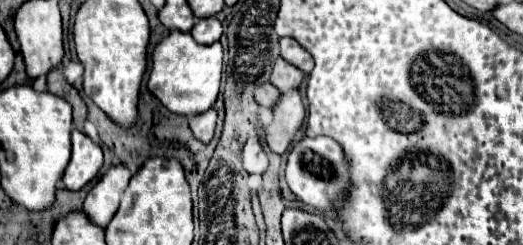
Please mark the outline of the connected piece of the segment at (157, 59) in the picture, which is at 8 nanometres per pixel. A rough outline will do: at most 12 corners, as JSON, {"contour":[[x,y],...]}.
{"contour":[[171,31],[151,53],[149,91],[179,115],[213,107],[221,43]]}

